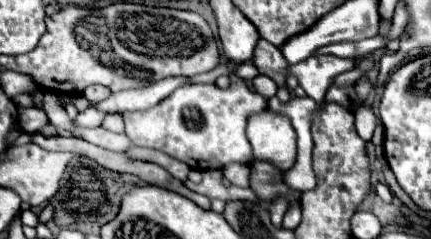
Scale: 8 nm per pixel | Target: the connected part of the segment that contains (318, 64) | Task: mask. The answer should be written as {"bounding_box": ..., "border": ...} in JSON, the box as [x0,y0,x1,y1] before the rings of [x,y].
{"bounding_box":[287,55,355,99],"border":[[[311,55],[297,65],[287,67],[287,75],[295,75],[307,95],[321,99],[331,85],[331,77],[355,67],[355,59],[341,59],[335,55]]]}

